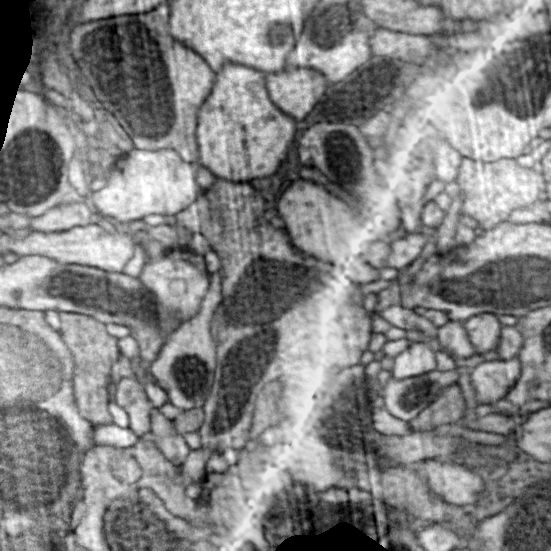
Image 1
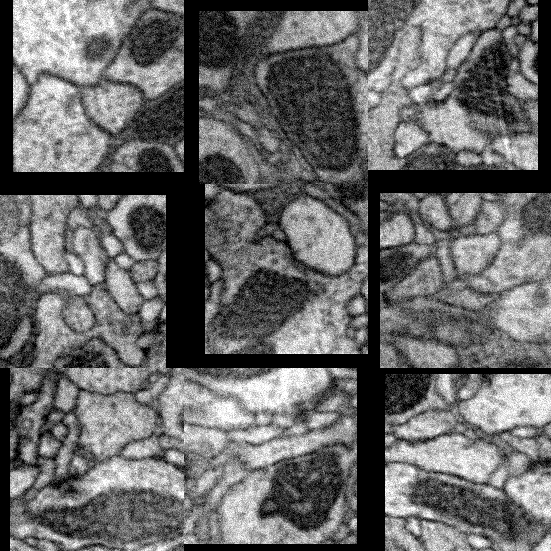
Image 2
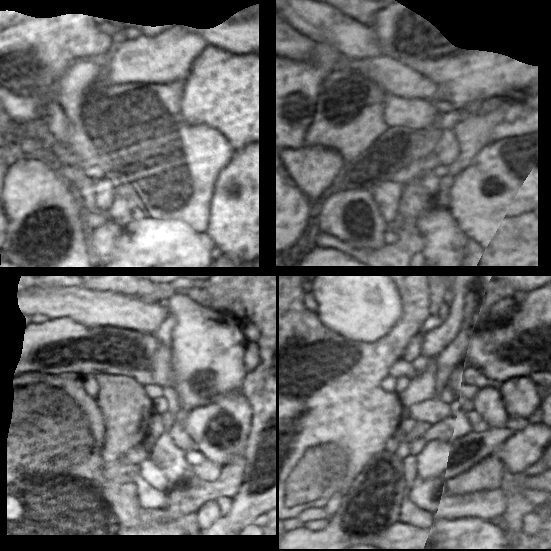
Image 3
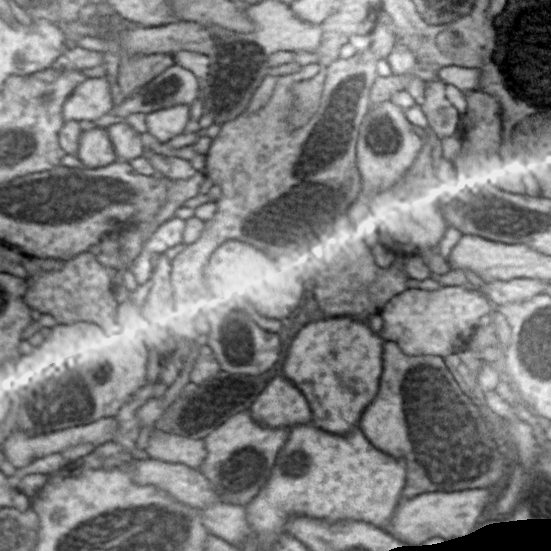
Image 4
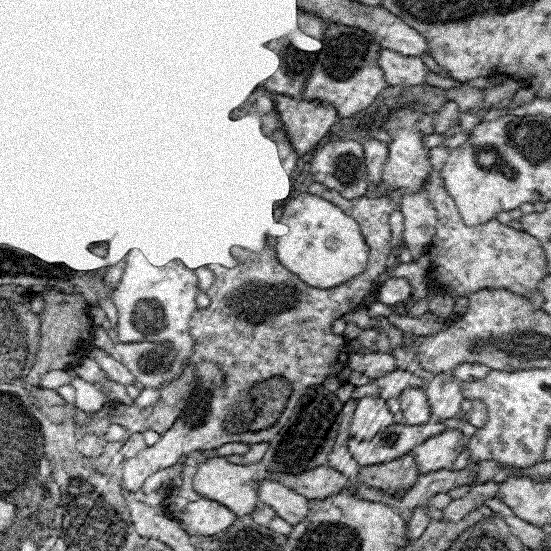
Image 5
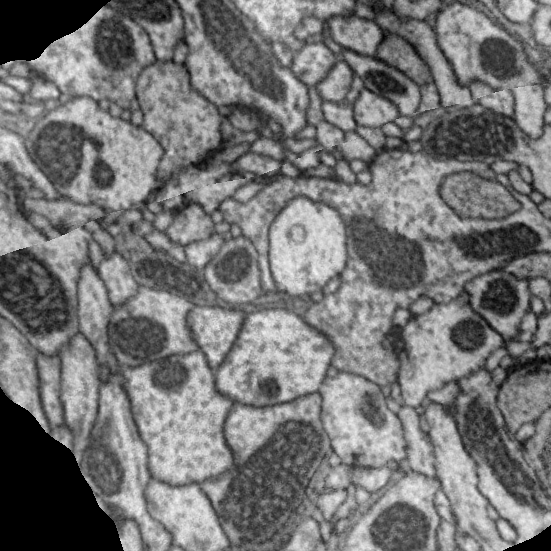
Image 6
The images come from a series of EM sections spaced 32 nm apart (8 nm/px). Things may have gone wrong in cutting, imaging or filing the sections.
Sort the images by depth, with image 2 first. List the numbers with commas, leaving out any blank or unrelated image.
2, 1, 4, 3, 6, 5

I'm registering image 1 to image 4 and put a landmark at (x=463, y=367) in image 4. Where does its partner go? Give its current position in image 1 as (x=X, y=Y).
(x=114, y=139)

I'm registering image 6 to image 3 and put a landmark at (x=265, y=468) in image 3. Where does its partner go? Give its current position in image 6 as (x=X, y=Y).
(x=512, y=240)

